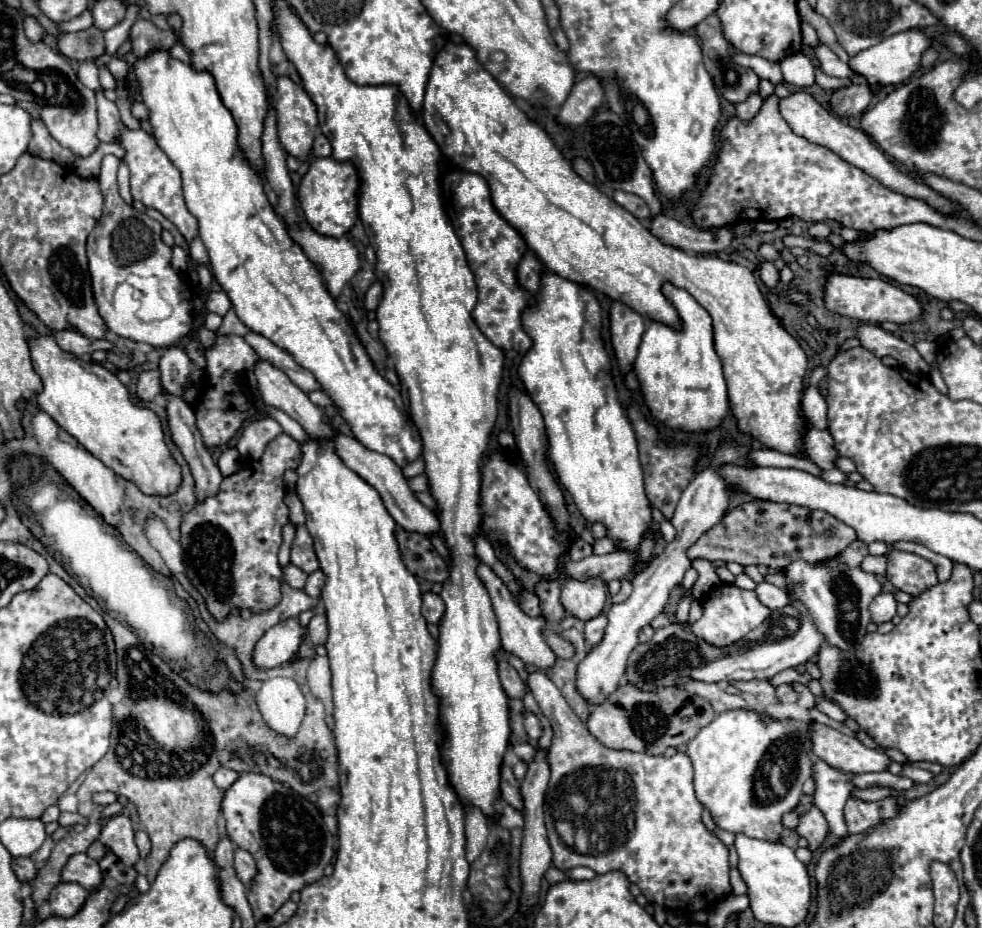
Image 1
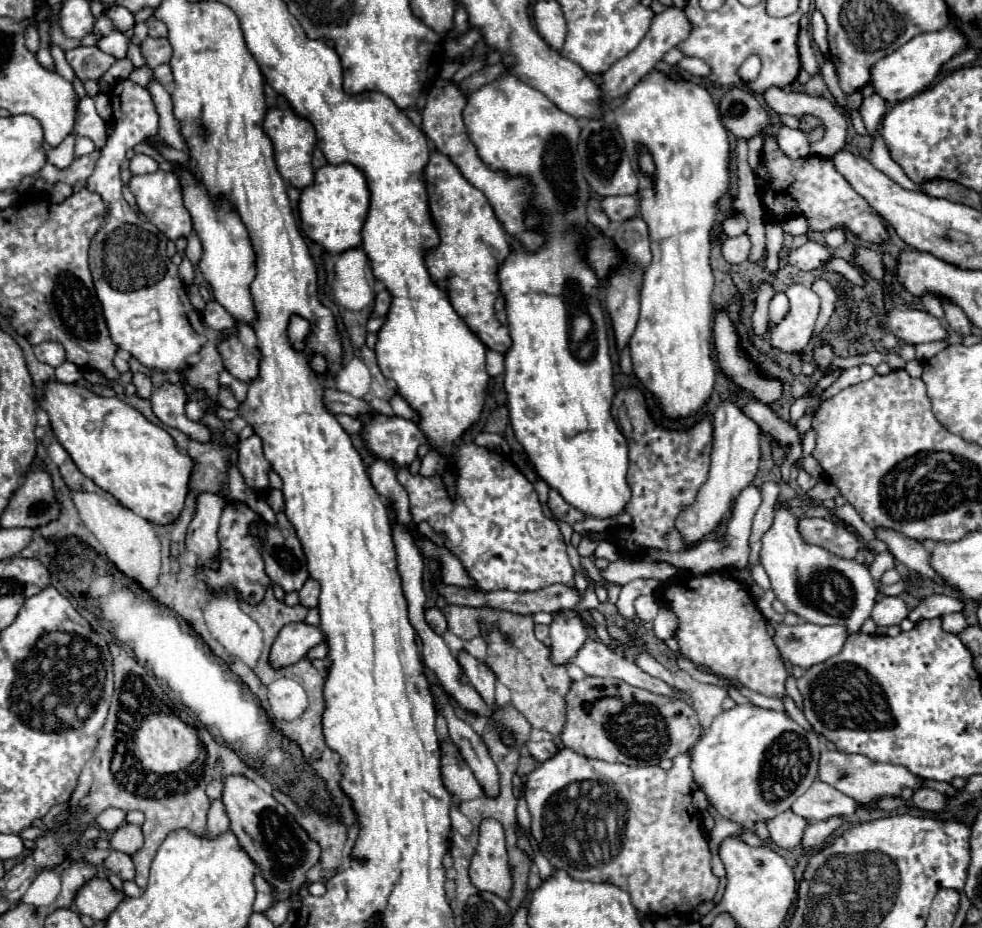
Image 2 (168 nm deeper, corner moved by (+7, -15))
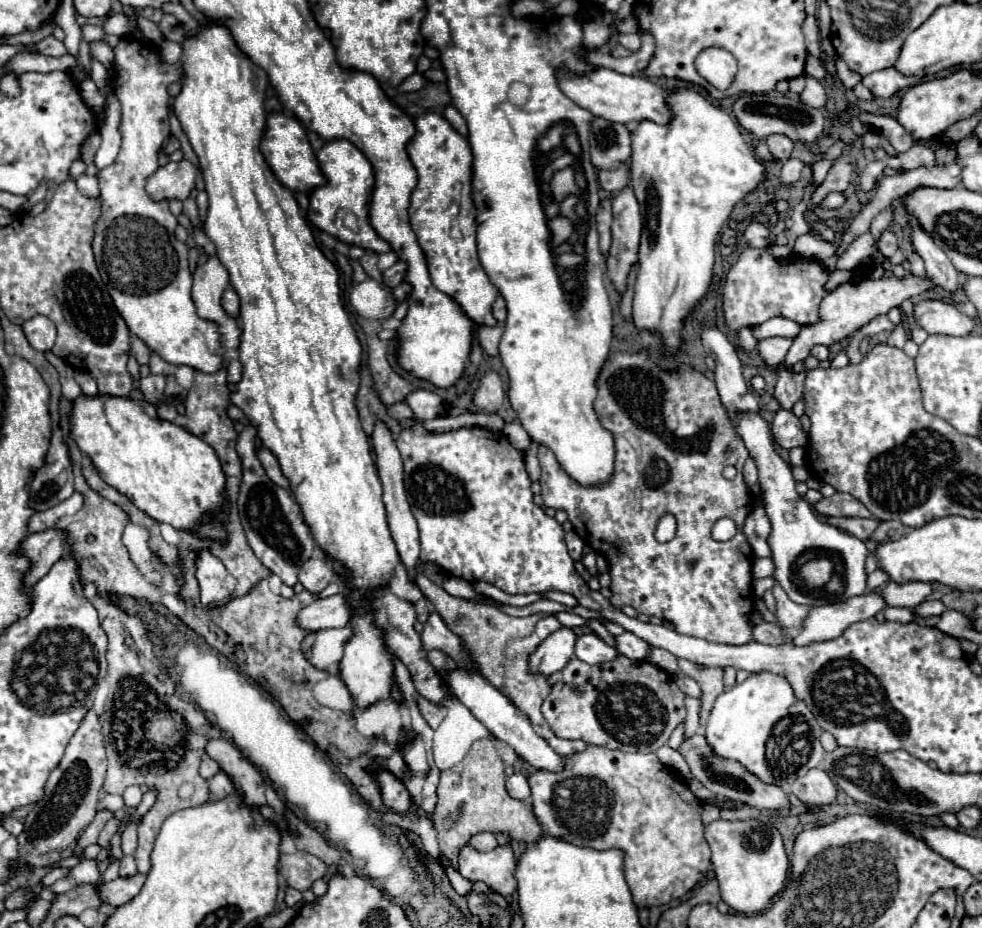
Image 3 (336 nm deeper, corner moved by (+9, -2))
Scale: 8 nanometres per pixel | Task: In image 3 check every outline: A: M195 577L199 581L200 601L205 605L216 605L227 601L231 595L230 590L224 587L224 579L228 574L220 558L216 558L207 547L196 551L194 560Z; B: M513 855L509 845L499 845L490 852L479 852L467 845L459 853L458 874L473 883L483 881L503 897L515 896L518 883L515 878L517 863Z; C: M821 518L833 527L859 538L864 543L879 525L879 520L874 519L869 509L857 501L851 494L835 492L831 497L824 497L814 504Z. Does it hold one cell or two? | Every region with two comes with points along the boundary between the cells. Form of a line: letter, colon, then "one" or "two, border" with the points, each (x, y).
A: one
B: one
C: two, border (823, 518), (826, 516), (856, 516), (873, 519)

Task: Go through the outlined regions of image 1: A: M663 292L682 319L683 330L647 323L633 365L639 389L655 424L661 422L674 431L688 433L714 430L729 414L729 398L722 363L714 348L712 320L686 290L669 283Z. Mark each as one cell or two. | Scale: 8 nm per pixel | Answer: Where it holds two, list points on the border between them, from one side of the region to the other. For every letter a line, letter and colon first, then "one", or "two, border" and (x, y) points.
A: one

